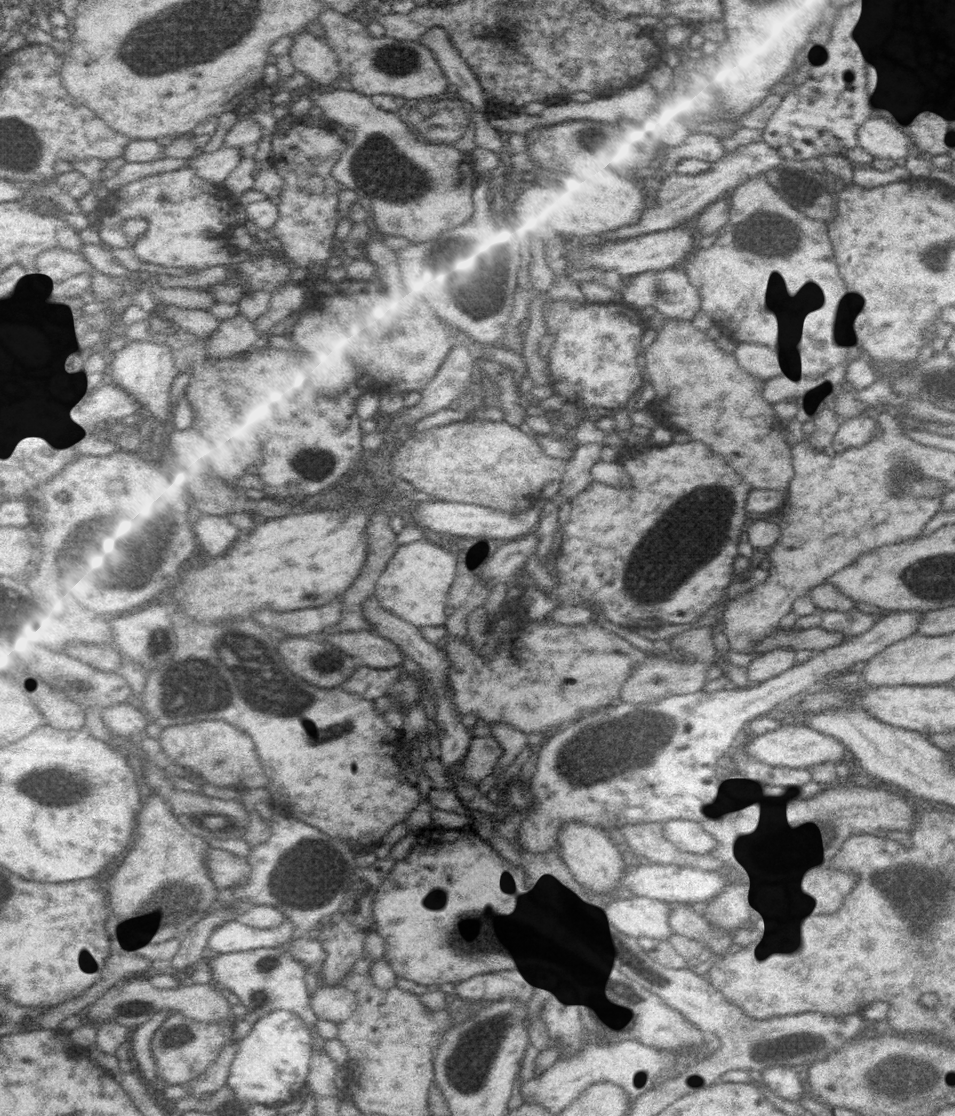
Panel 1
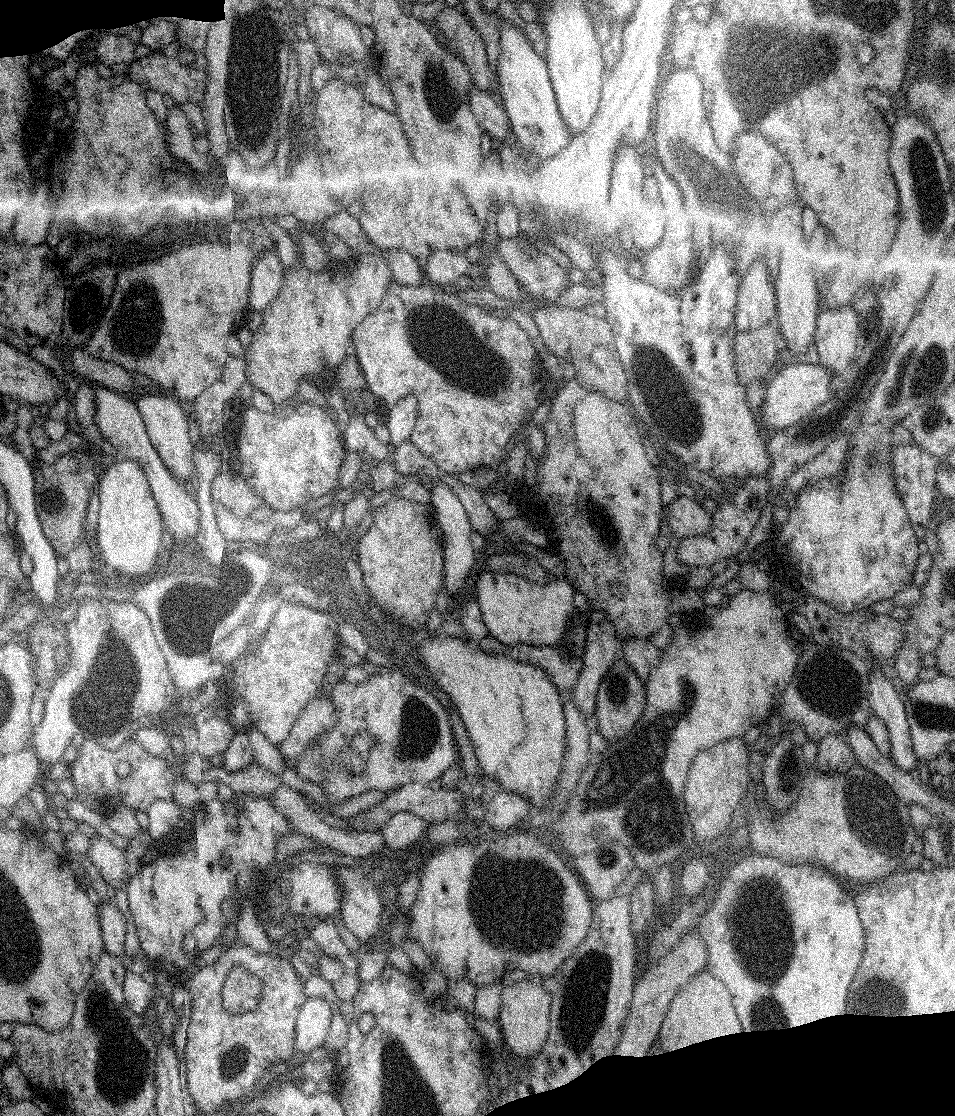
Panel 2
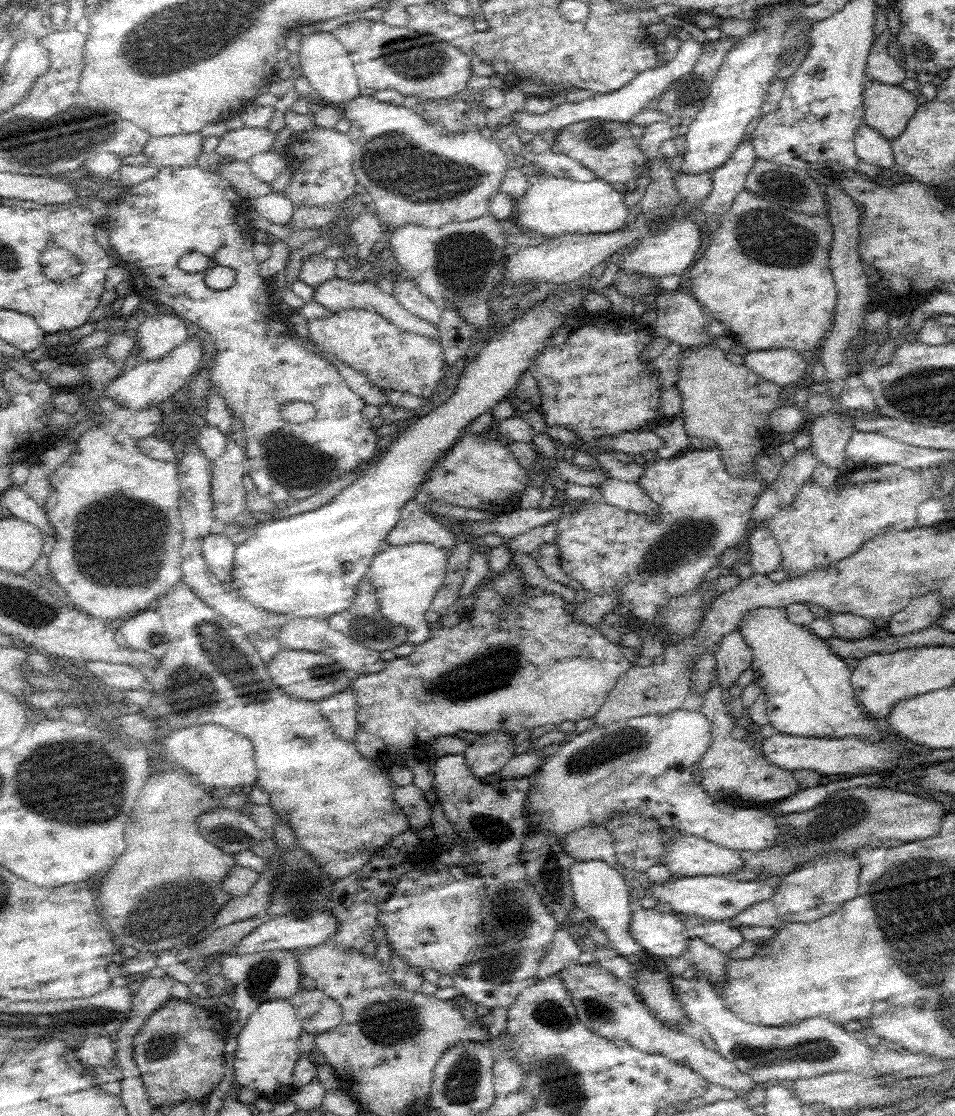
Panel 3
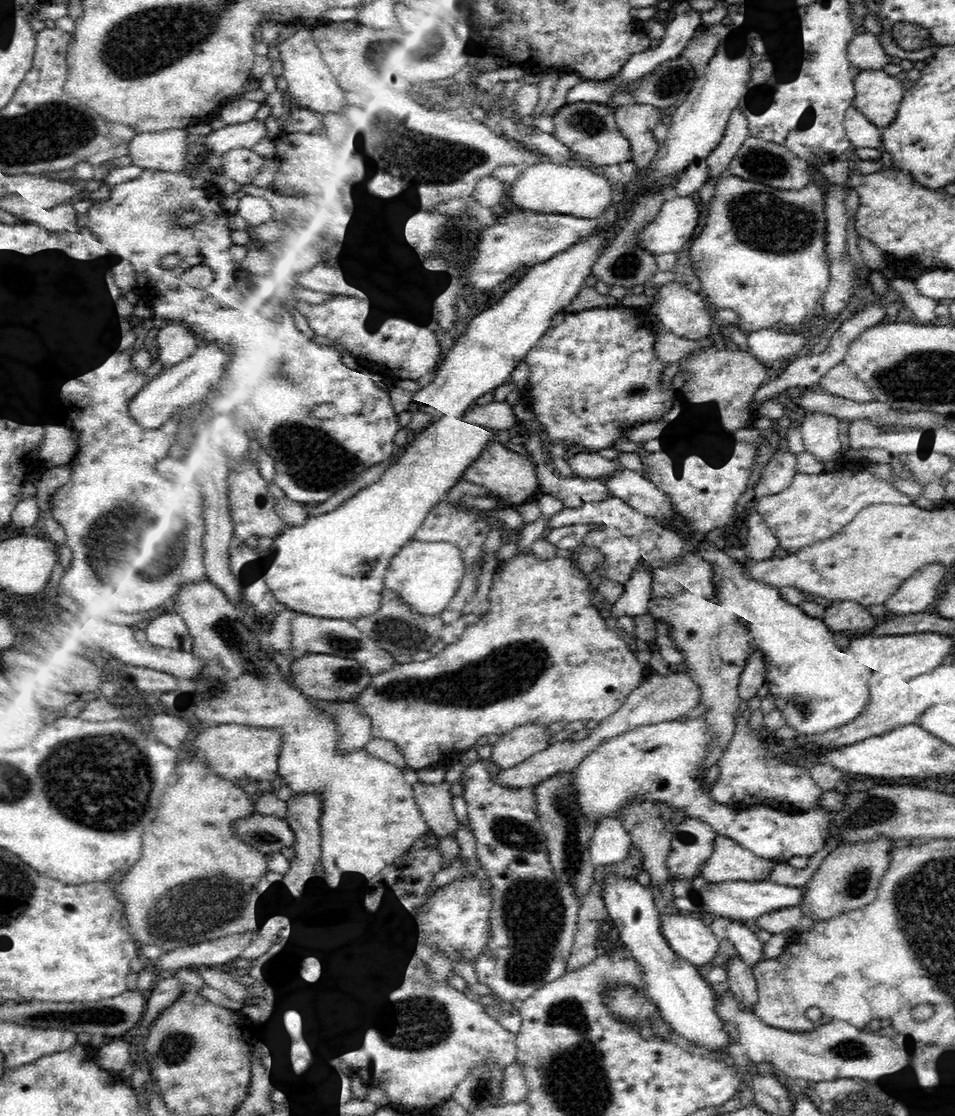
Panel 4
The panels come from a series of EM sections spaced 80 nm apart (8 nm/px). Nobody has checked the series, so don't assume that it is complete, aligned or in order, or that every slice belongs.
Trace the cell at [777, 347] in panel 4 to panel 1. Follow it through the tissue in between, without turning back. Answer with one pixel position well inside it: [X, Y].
[761, 362]

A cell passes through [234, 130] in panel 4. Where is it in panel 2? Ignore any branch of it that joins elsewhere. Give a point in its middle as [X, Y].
[110, 862]

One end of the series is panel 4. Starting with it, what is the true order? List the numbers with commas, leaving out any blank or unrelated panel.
4, 3, 2, 1

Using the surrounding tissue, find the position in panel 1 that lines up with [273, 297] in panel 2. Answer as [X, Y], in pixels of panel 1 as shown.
[756, 366]

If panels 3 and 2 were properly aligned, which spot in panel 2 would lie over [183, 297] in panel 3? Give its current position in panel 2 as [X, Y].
[261, 867]

